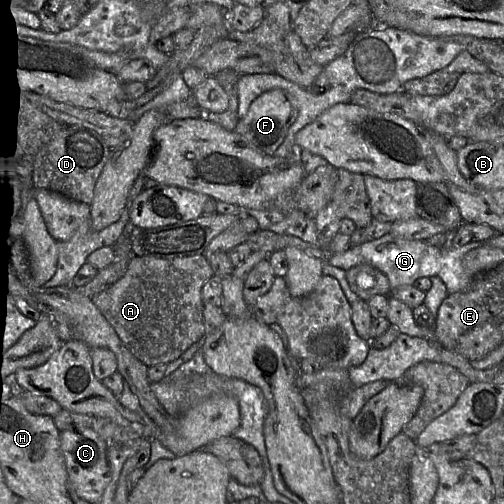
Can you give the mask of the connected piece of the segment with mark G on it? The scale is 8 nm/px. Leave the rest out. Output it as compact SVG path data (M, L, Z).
M386 234L378 239L352 246L343 253L335 253L328 261L330 265L341 268L346 272L354 266L367 263L381 272L389 279L391 290L399 286L411 285L421 277L439 277L447 288L448 295L461 292L470 286L470 278L466 274L462 260L471 250L477 249L484 242L470 242L461 247L436 247L427 241L406 240Z

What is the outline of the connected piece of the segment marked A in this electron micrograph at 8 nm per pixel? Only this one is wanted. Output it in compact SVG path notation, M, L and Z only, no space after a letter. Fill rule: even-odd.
M205 254L173 258L135 257L126 273L113 285L91 298L131 353L148 367L168 364L207 334L203 321L202 288L214 276Z

